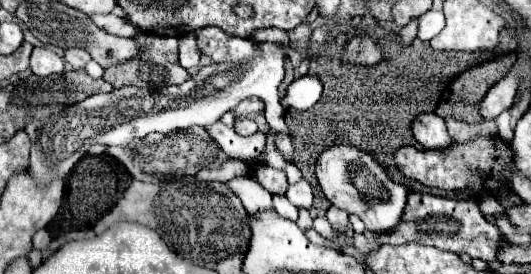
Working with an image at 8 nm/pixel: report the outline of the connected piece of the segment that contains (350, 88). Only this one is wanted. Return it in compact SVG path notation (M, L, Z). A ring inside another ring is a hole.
M415 38L409 46L399 46L395 50L389 50L387 48L387 58L385 62L373 66L373 68L361 68L361 66L349 66L349 64L341 64L339 62L339 50L341 50L341 40L339 44L331 44L327 46L327 50L323 52L323 56L315 56L309 64L309 76L319 76L321 84L323 84L323 94L319 98L319 102L305 110L305 112L299 112L295 108L289 108L285 112L285 122L291 126L291 130L295 132L293 138L295 138L295 148L297 148L297 162L295 166L301 170L303 178L307 178L313 186L313 194L315 194L315 208L323 208L327 210L329 208L329 202L327 198L323 196L321 192L321 186L317 184L317 178L315 178L315 160L317 156L333 146L333 144L347 144L347 146L355 146L355 148L361 148L363 152L367 152L369 156L375 158L377 164L381 164L389 178L393 178L395 182L401 182L409 192L429 192L429 188L425 188L423 184L417 184L417 182L409 182L401 176L401 172L397 170L395 166L395 152L403 146L415 146L415 148L421 148L419 142L413 138L413 120L419 116L419 114L429 114L429 112L435 112L439 100L441 100L441 94L445 92L445 88L465 70L473 68L475 64L479 64L483 60L483 54L449 54L449 52L439 52L439 50L433 50L429 46L429 42L421 42L419 38Z

